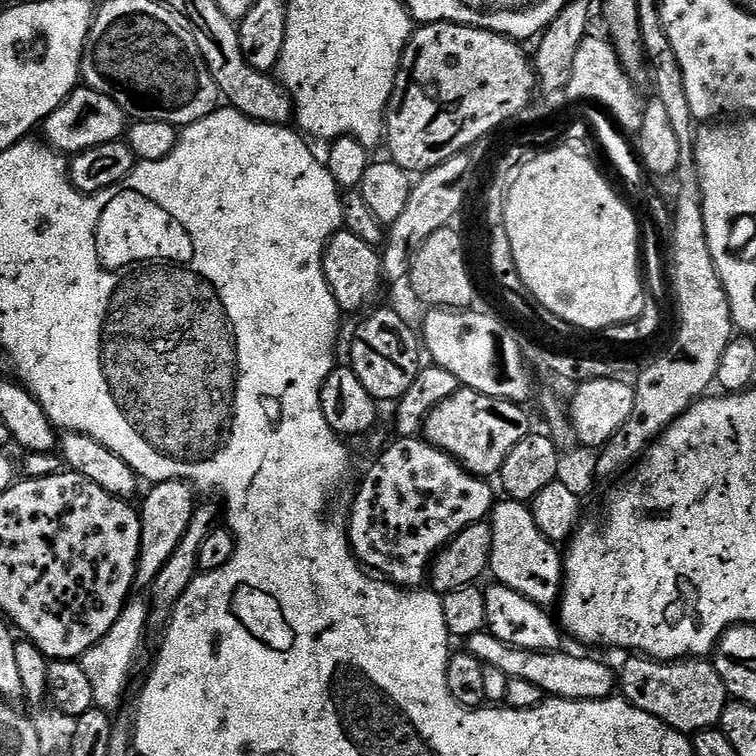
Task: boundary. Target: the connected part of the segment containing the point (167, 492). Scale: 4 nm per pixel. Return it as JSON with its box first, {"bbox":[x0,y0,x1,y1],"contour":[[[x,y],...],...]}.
{"bbox":[136,480,198,589],"contour":[[[161,480],[153,483],[152,488],[148,492],[148,497],[144,500],[144,505],[139,505],[140,514],[140,557],[136,563],[136,583],[137,589],[151,589],[152,583],[156,580],[156,575],[162,570],[162,566],[166,566],[170,554],[174,554],[174,550],[178,550],[178,542],[182,542],[182,534],[186,534],[186,526],[190,526],[190,518],[196,513],[198,507],[197,493],[194,491],[193,485],[186,480]]]}

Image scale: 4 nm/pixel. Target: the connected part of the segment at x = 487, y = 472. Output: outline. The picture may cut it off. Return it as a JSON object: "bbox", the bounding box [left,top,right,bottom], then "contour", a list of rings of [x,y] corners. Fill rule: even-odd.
{"bbox":[422,386,530,478],"contour":[[[461,386],[446,398],[446,402],[434,406],[430,418],[426,418],[422,436],[435,448],[453,456],[473,476],[492,478],[499,473],[506,454],[530,435],[528,416],[524,411],[512,400],[499,400]]]}

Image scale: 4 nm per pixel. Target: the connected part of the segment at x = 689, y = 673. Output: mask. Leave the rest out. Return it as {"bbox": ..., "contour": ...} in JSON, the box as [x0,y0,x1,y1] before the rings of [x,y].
{"bbox":[618,654,730,734],"contour":[[[639,654],[629,655],[627,659],[624,669],[618,672],[618,688],[629,704],[638,710],[646,710],[646,714],[654,714],[685,734],[712,730],[719,725],[730,697],[715,663],[704,658],[662,661]]]}

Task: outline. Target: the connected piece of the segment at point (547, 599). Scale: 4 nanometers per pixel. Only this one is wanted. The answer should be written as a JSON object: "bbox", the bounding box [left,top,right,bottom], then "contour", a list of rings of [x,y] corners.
{"bbox":[490,498,564,606],"contour":[[[507,498],[493,503],[490,513],[492,530],[492,558],[490,572],[495,583],[505,584],[510,590],[518,590],[541,606],[555,605],[559,601],[564,583],[564,562],[557,545],[550,543],[538,530],[532,509],[527,503]]]}

